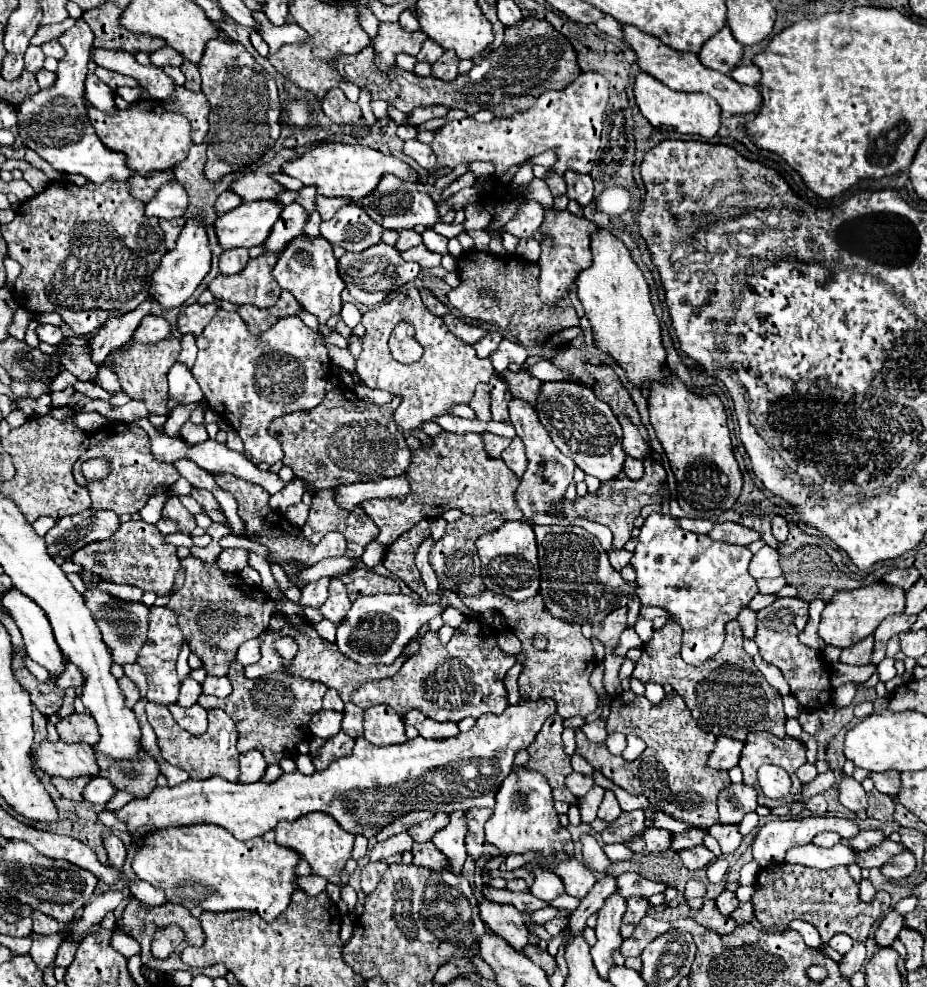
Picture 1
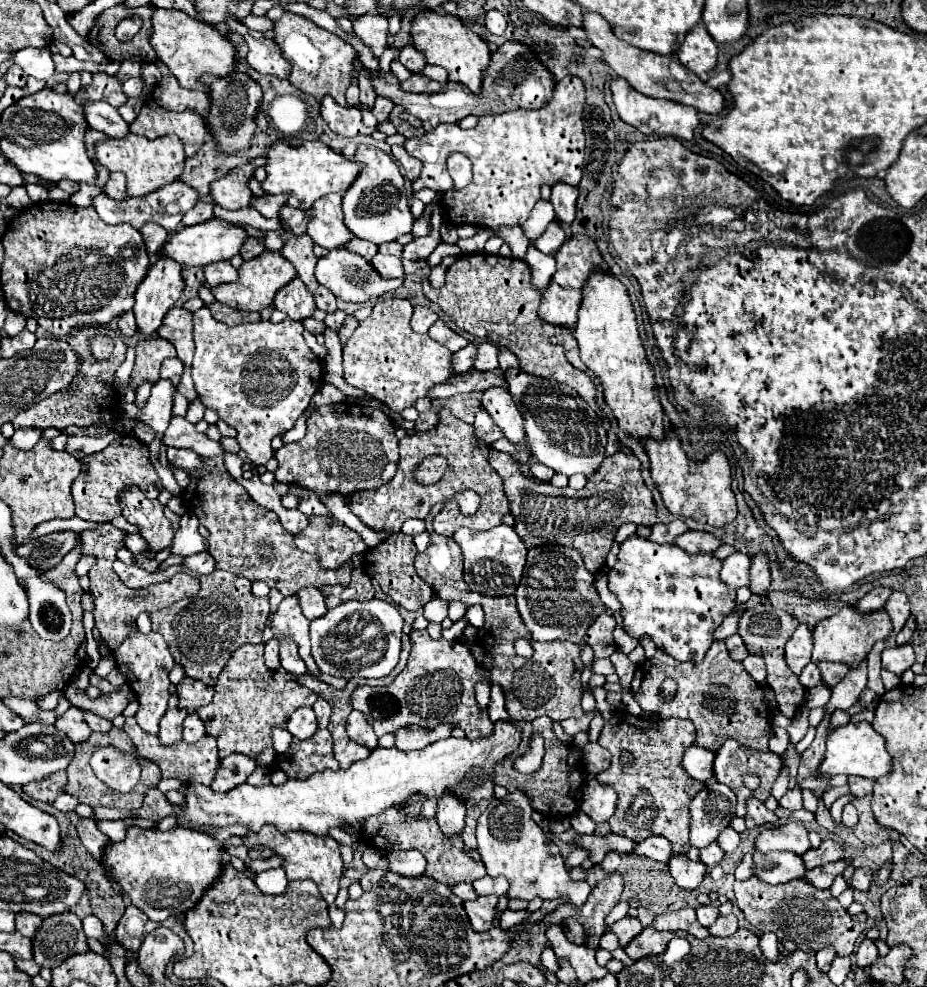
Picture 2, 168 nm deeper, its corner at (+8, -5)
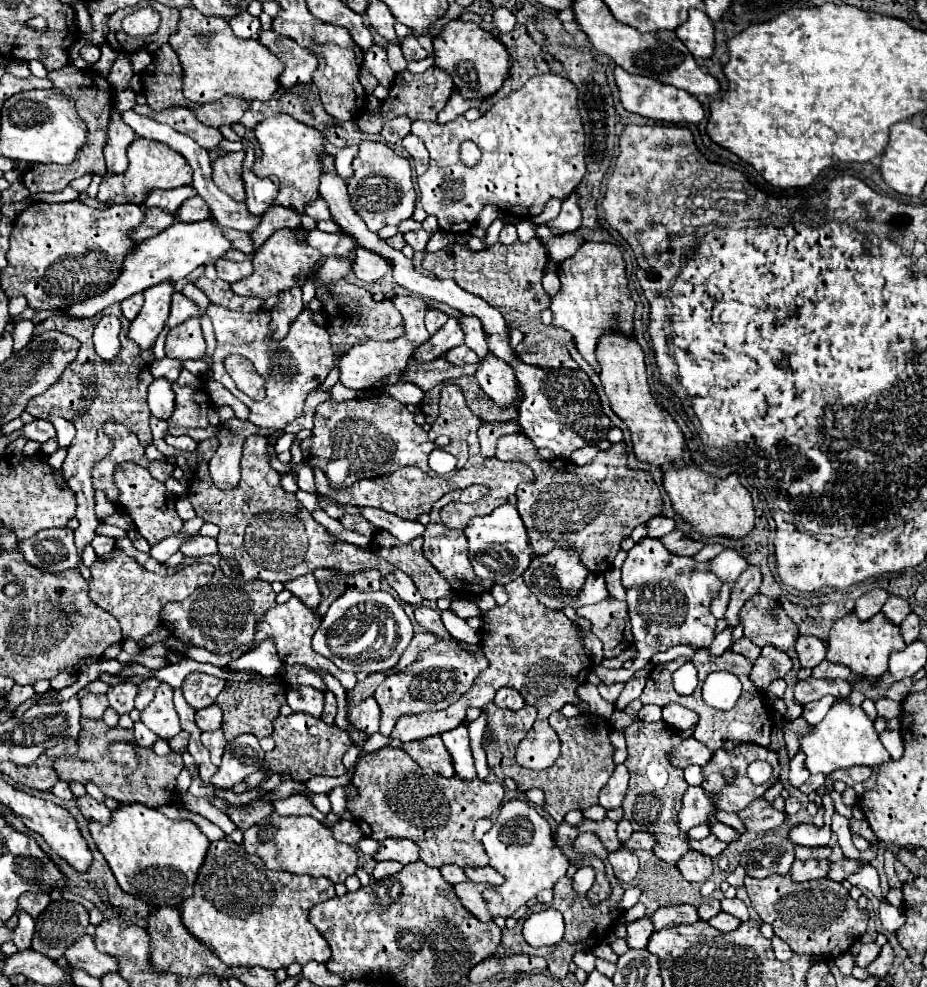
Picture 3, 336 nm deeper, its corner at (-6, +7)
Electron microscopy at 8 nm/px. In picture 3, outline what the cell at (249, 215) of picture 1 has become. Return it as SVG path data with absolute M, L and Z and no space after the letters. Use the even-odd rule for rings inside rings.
M210 219L198 221L198 223L174 223L168 229L164 229L160 235L154 235L152 239L144 239L134 245L134 251L124 257L124 269L120 271L116 283L112 283L112 287L108 291L104 291L100 295L92 295L84 301L68 303L62 309L62 315L68 319L94 317L108 305L120 303L122 299L142 293L148 287L154 287L164 281L178 281L182 277L186 277L196 267L220 259L228 249L230 249L230 241L222 235L222 231Z

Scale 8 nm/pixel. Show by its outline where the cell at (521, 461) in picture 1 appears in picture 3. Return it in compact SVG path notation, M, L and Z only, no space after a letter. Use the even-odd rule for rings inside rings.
M506 435L498 441L496 449L496 459L500 461L522 461L534 469L534 483L522 485L516 495L518 495L518 513L524 521L524 527L528 531L528 543L532 547L534 557L536 555L546 555L554 547L564 547L568 551L576 551L584 567L588 567L590 573L604 573L612 567L612 561L616 553L620 551L622 539L630 537L632 531L638 525L644 525L650 521L650 517L656 517L662 513L662 495L652 481L652 475L646 471L632 471L626 467L626 445L624 443L614 443L610 449L600 451L592 463L588 465L574 465L568 459L554 459L554 461L544 461L536 447L522 435Z

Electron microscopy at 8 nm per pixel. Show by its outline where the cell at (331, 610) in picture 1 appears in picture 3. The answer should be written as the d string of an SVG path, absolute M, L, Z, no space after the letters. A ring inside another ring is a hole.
M312 573L296 577L296 579L288 581L288 583L284 583L284 587L292 595L296 595L300 601L304 601L306 607L312 607L312 609L318 607L318 603L320 603L320 587L316 585L316 579L312 577Z

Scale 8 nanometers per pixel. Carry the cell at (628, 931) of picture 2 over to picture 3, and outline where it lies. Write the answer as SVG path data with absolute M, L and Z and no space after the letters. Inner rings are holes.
M642 917L642 919L634 921L634 923L628 923L626 931L628 931L626 945L630 949L646 949L648 939L654 933L654 927L652 927L652 921L648 917Z

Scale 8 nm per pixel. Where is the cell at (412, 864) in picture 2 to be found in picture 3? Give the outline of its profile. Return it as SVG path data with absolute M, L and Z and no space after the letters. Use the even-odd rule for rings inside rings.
M384 839L378 845L378 851L372 855L374 861L398 861L402 865L408 865L412 861L418 861L418 847L408 839Z

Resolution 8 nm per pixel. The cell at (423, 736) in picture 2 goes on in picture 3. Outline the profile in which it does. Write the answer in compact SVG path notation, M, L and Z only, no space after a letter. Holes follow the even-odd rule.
M514 579L506 585L506 591L510 595L508 603L502 607L496 607L492 611L486 611L482 615L484 625L480 629L482 641L480 647L488 659L488 667L484 673L476 677L476 683L472 689L468 689L468 695L460 697L452 707L436 713L416 713L416 715L402 715L394 729L392 737L400 739L402 743L424 739L430 735L438 735L450 729L456 729L462 725L462 719L466 717L468 707L482 709L484 703L490 703L494 699L494 693L508 685L516 689L528 705L534 705L538 709L538 717L524 737L524 741L518 745L516 761L518 765L526 769L546 769L554 765L554 761L560 755L560 739L556 731L548 725L548 715L552 711L562 709L566 703L576 703L580 707L580 713L588 711L588 705L576 697L576 687L586 681L586 675L590 671L590 657L582 649L582 641L578 637L576 627L562 611L552 611L544 607L532 591L528 591L524 579Z

